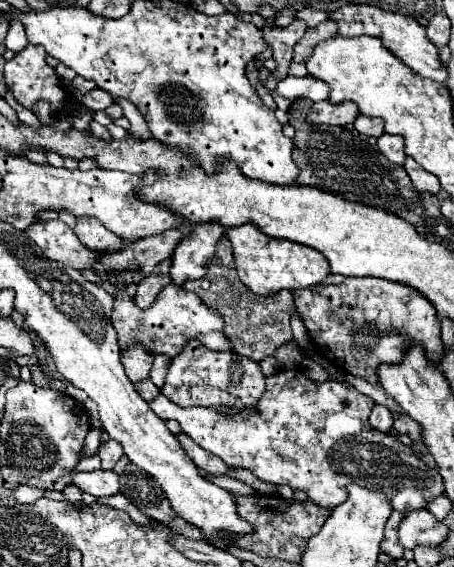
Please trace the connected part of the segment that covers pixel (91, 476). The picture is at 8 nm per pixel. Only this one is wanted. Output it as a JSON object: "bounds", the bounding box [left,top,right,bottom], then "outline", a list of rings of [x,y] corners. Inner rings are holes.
{"bounds":[71,471,119,499],"outline":[[[91,471],[91,473],[75,473],[71,485],[79,487],[83,493],[89,493],[97,499],[119,493],[119,475],[115,471]]]}

